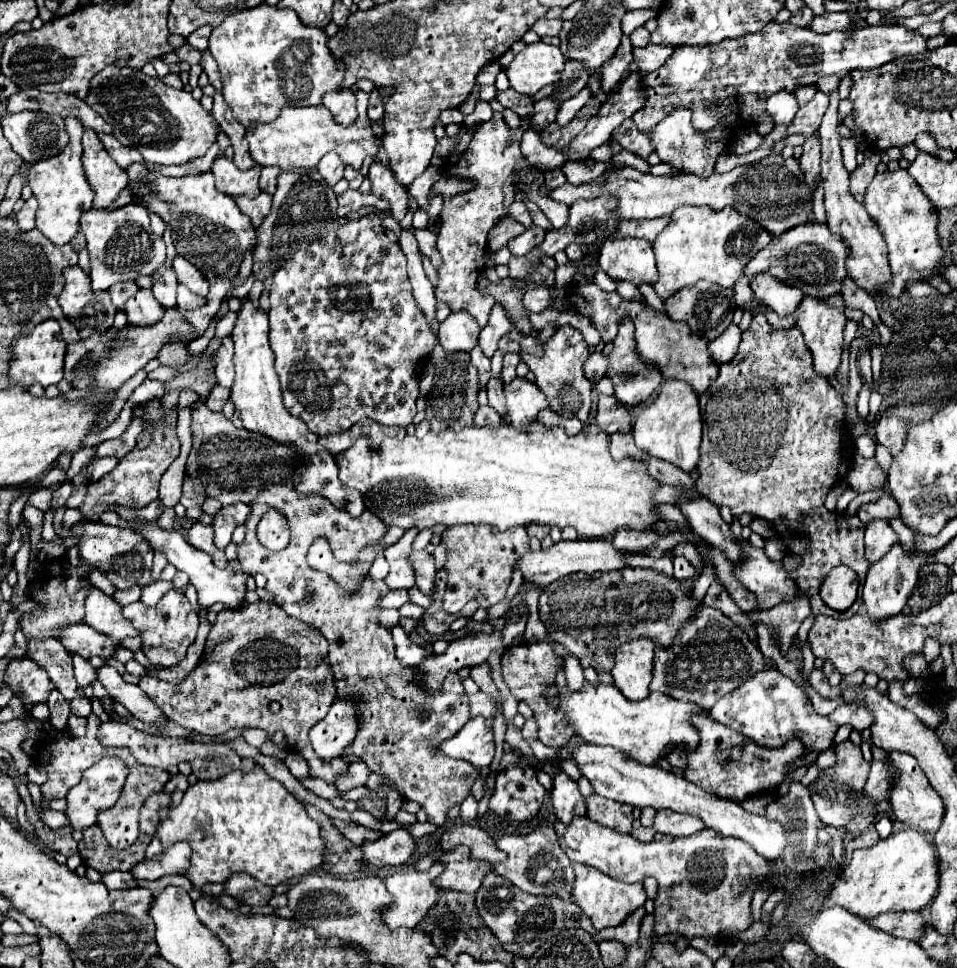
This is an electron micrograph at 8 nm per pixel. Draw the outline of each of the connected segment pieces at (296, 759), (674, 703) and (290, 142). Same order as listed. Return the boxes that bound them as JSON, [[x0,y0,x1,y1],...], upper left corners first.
[[284,752,308,778],[558,686,706,764],[246,89,380,170]]

